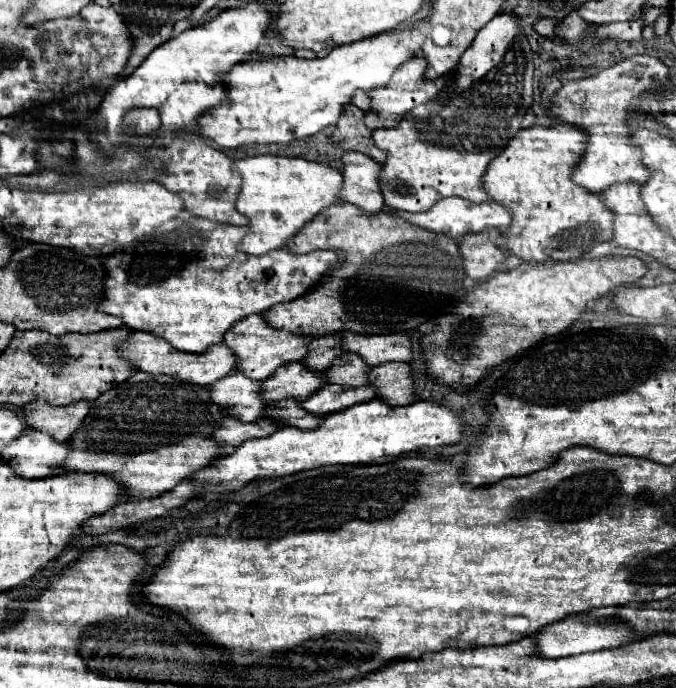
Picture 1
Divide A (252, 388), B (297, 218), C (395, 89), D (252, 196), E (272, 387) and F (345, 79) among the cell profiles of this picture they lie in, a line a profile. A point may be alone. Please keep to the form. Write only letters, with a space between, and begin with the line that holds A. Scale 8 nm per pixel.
A
B D
C
E
F

